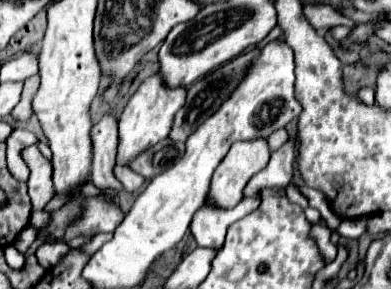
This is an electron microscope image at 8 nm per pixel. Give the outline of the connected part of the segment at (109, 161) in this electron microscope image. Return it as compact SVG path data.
M113 116L101 118L93 130L93 168L91 182L97 190L115 190L121 192L123 184L115 178L115 156L117 156L117 122Z

